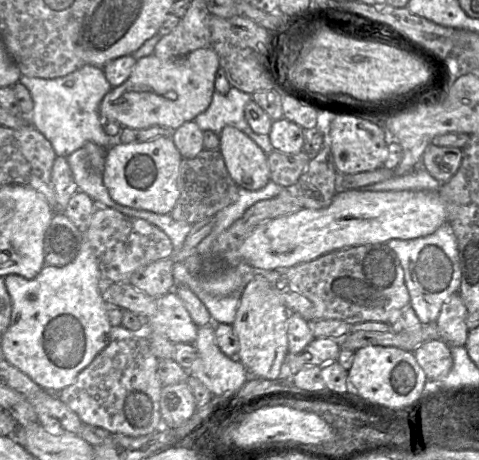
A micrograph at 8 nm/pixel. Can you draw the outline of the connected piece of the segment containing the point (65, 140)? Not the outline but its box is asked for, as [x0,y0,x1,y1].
[18,65,117,158]

